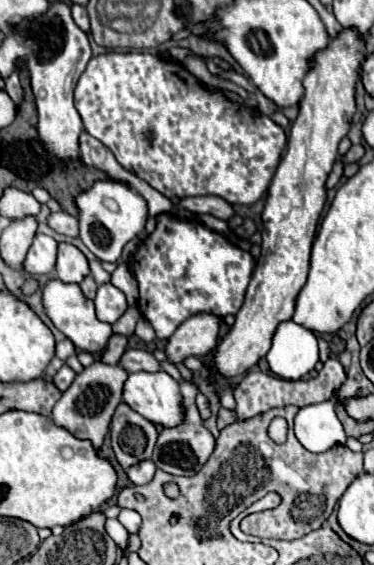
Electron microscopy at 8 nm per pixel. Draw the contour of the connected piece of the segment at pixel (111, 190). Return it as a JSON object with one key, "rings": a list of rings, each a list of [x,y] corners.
{"rings":[[[113,179],[95,181],[87,191],[77,195],[75,203],[79,209],[79,239],[93,255],[107,263],[117,263],[121,249],[143,231],[147,221],[147,201],[125,183]]]}

